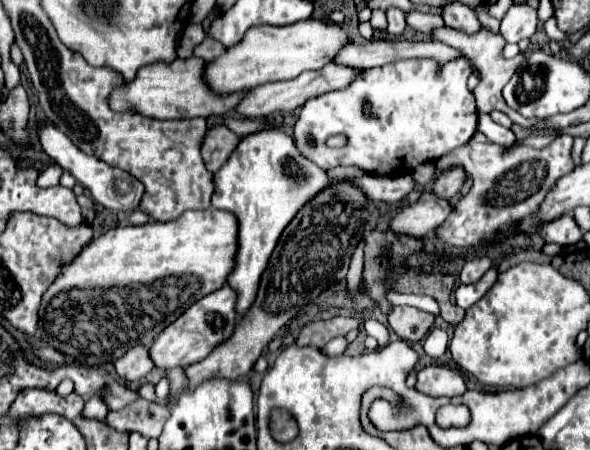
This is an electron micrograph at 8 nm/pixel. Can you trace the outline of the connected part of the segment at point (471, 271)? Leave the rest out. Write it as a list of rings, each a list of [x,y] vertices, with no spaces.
[[[486,255],[470,259],[464,263],[458,279],[460,279],[460,283],[476,283],[490,267],[492,267],[492,261]]]

